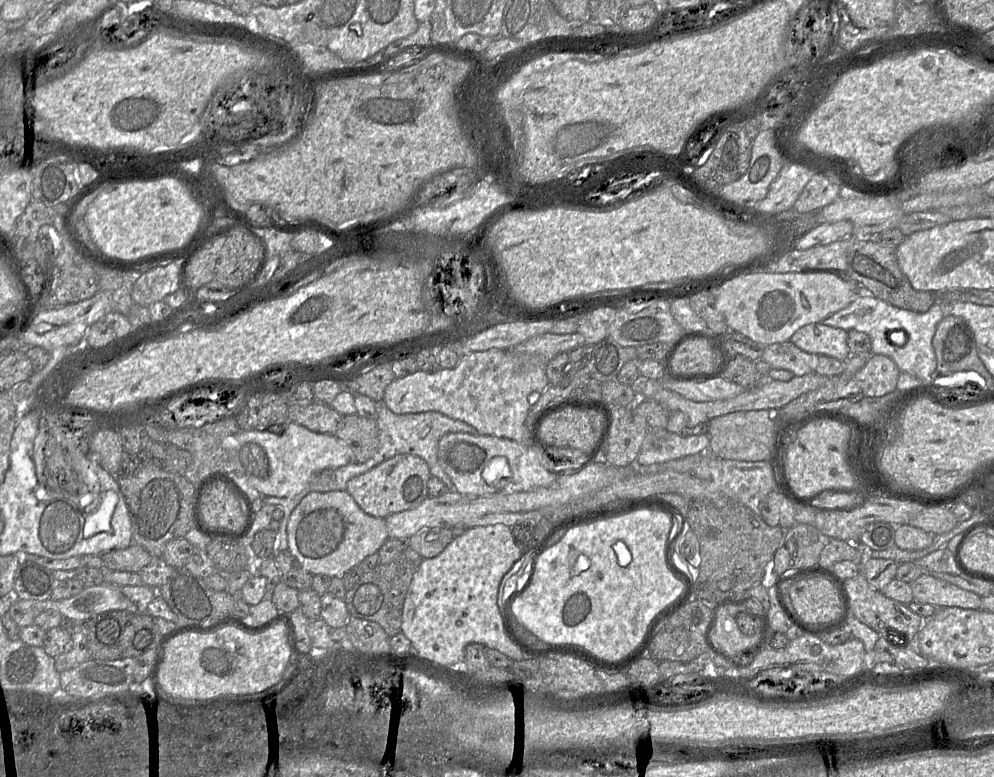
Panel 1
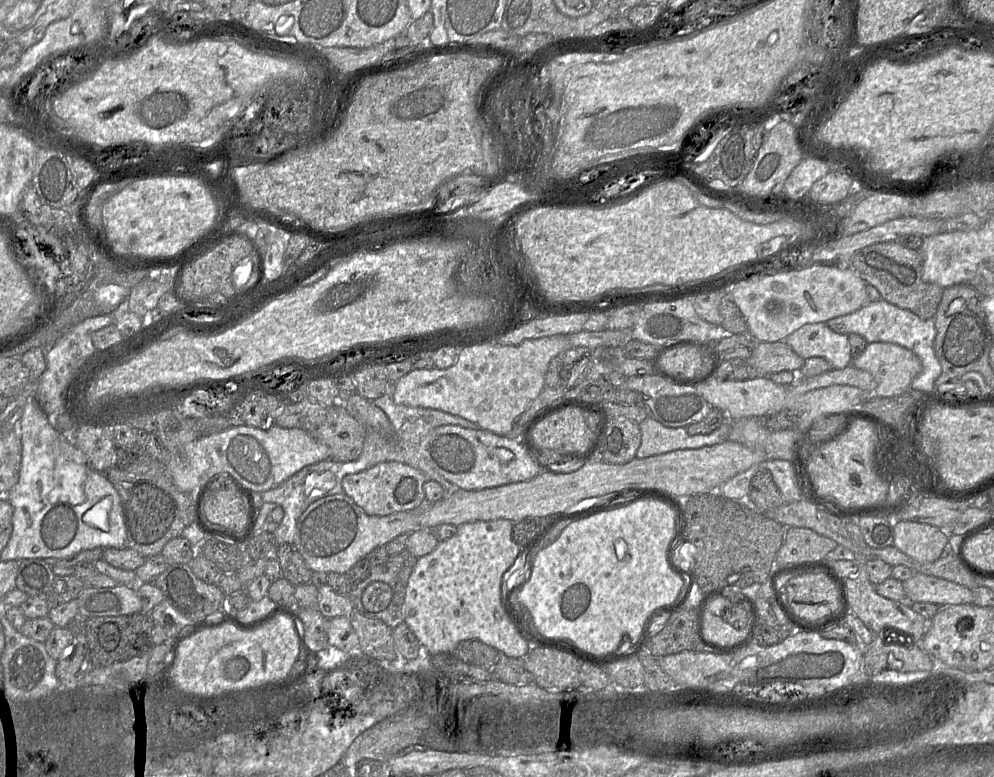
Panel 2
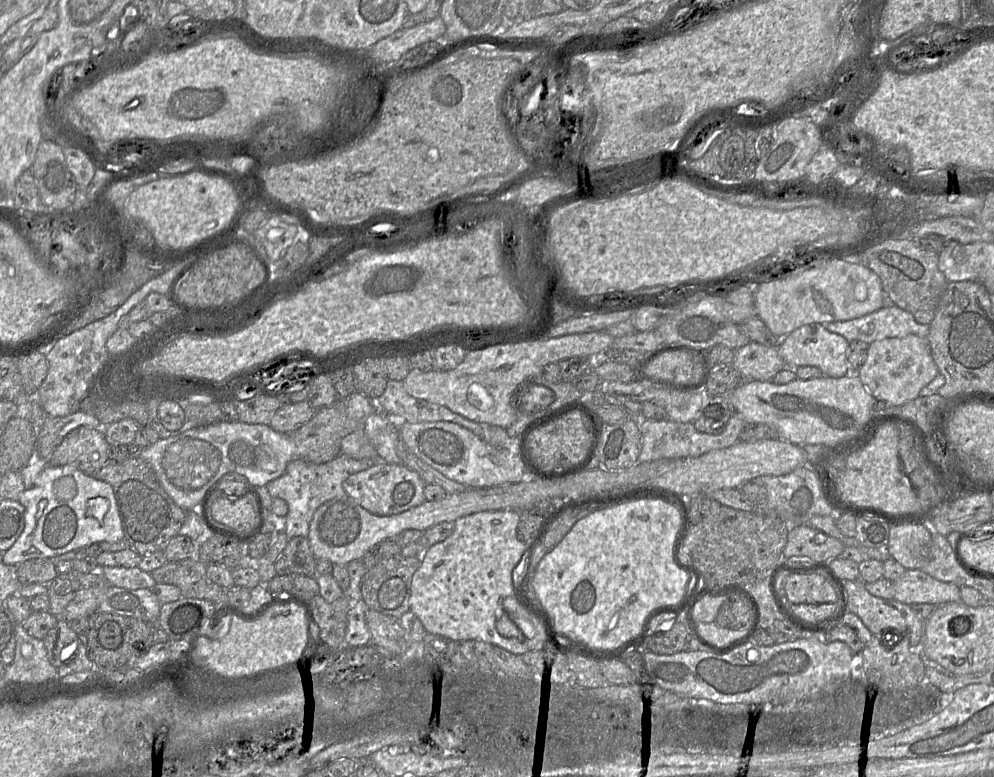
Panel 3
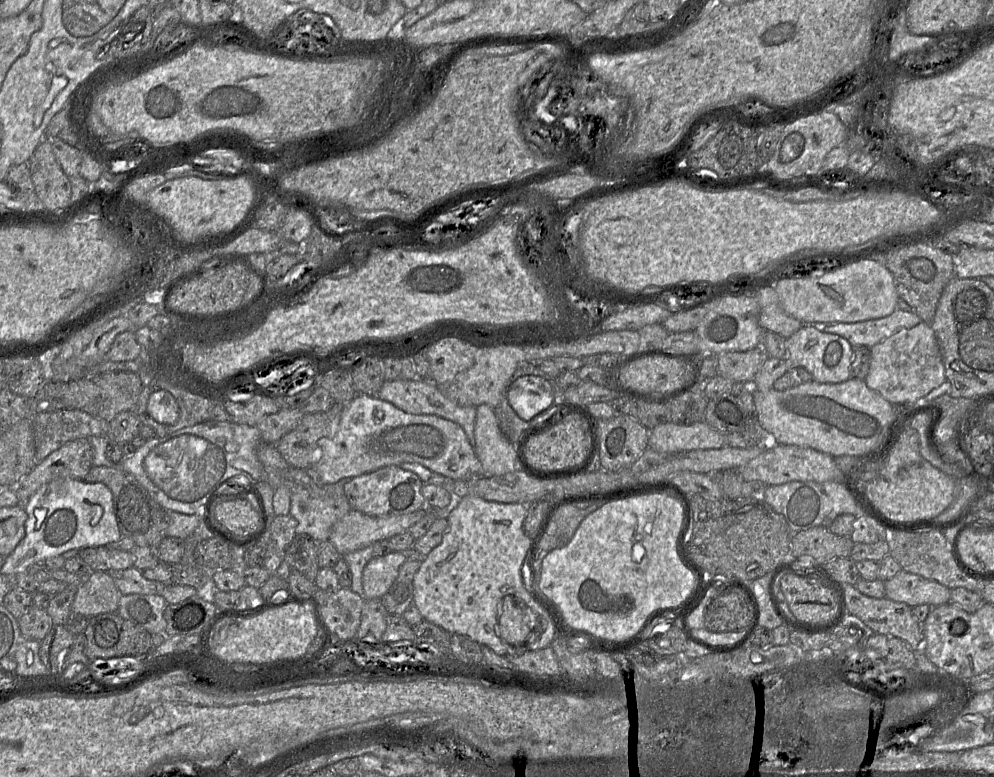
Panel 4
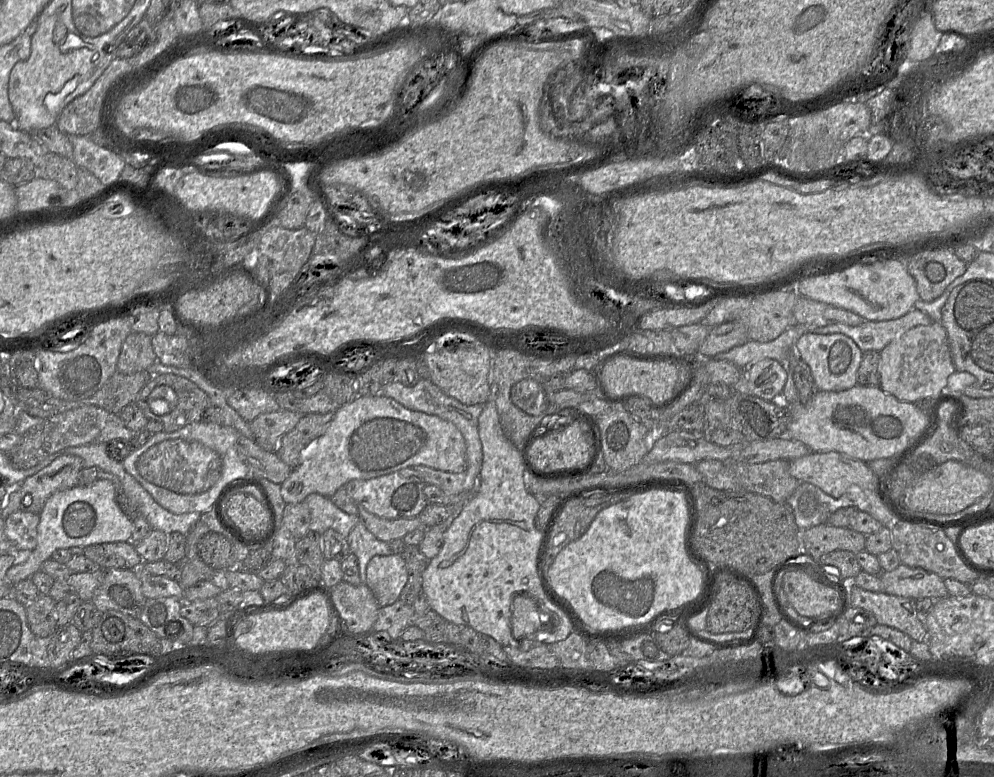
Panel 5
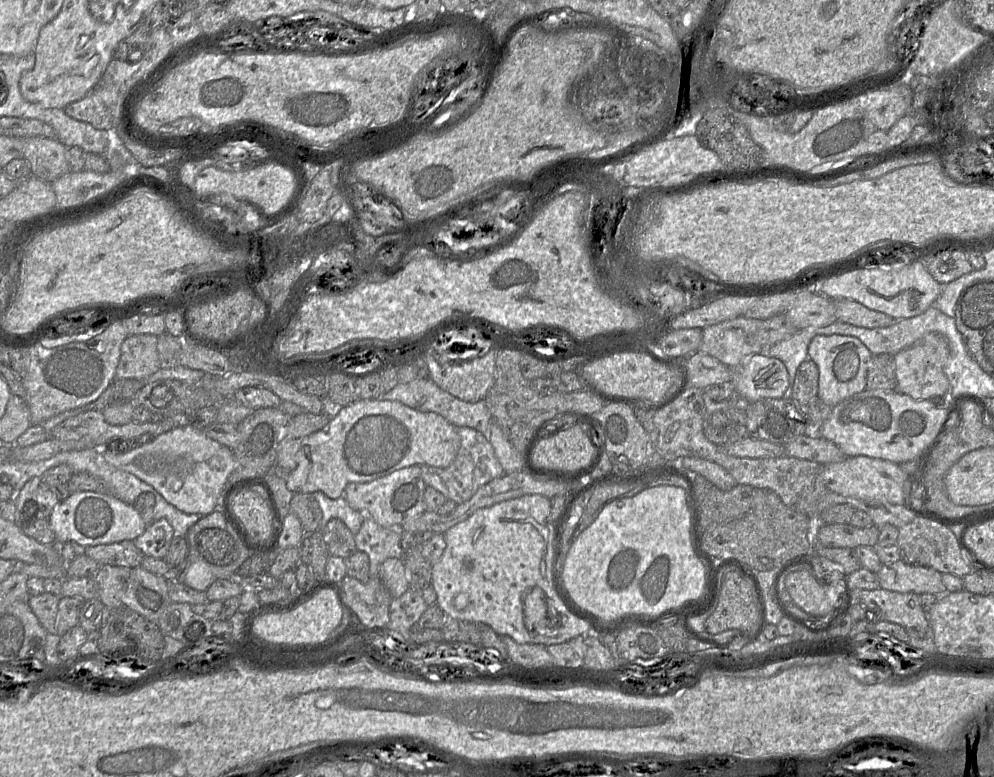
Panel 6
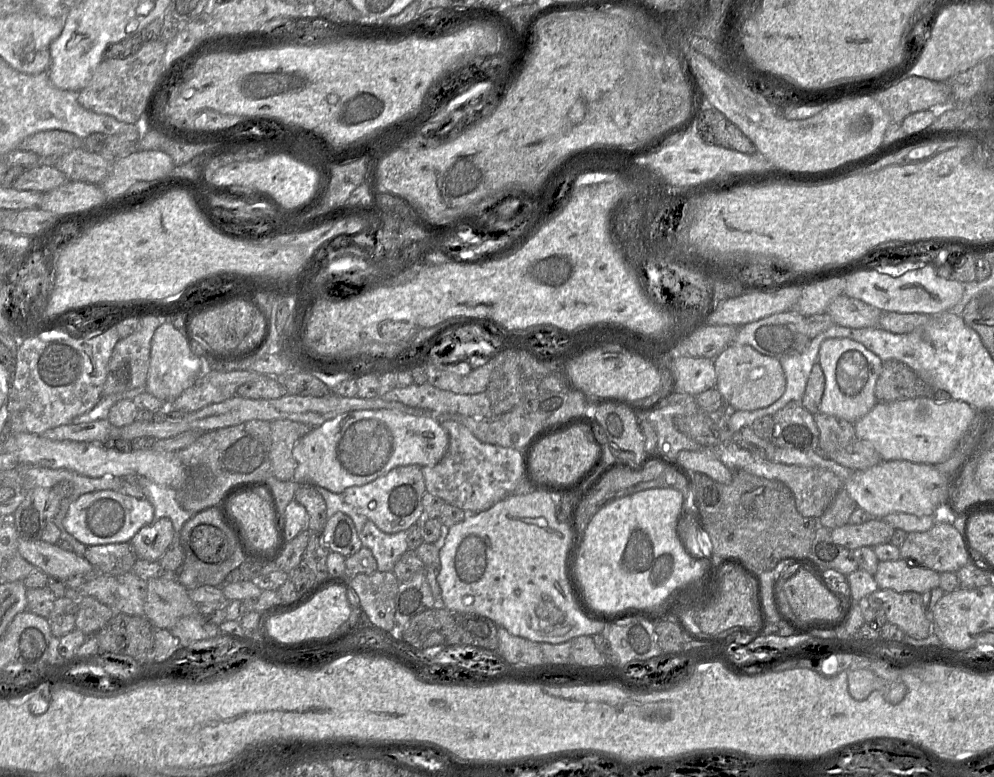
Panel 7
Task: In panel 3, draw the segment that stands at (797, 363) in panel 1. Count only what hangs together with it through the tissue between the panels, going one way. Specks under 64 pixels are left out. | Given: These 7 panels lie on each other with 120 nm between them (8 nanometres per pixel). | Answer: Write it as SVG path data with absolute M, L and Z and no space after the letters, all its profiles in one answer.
M749 342L735 351L731 366L742 378L761 382L772 381L774 376L785 367L777 347Z

